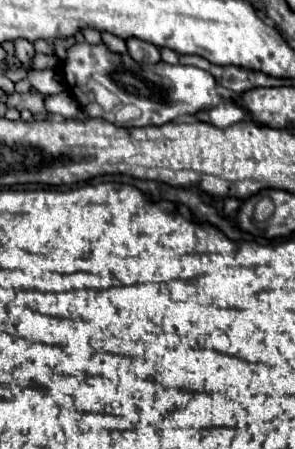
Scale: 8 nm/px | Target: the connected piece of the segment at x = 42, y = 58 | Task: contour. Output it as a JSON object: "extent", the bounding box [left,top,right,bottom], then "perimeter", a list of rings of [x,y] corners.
{"extent":[32,53,59,70],"perimeter":[[[36,53],[32,59],[33,70],[44,70],[54,68],[59,63],[59,58],[56,55],[45,55]]]}

